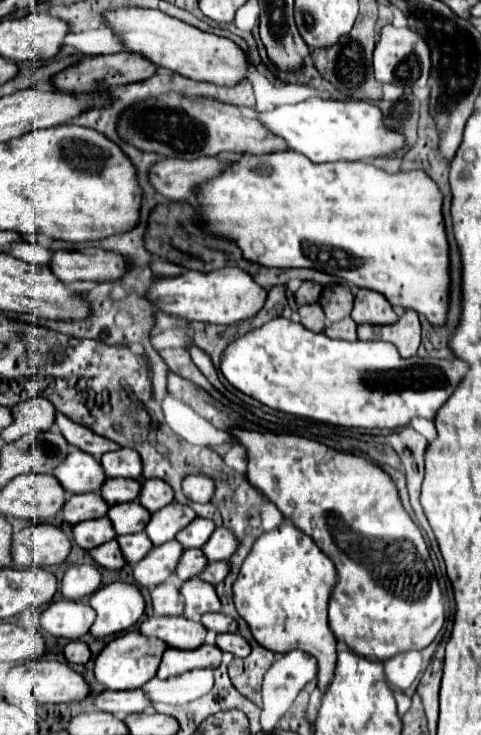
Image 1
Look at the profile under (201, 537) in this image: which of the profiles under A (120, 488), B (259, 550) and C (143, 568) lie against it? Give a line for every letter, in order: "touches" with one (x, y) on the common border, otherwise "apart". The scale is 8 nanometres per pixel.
A: apart
B: apart
C: touches (179, 543)

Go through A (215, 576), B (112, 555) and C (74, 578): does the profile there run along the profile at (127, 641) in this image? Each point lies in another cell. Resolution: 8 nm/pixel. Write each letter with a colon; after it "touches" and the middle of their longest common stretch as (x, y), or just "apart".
A: apart
B: apart
C: apart

